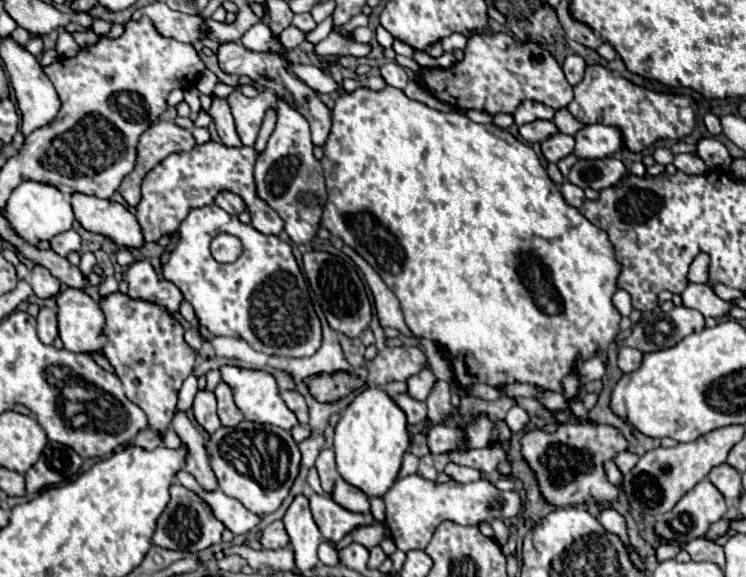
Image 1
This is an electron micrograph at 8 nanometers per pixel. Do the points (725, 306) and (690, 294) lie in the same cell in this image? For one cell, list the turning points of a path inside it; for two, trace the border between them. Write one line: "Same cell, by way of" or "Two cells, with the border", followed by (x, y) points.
Same cell, by way of (699, 306)

